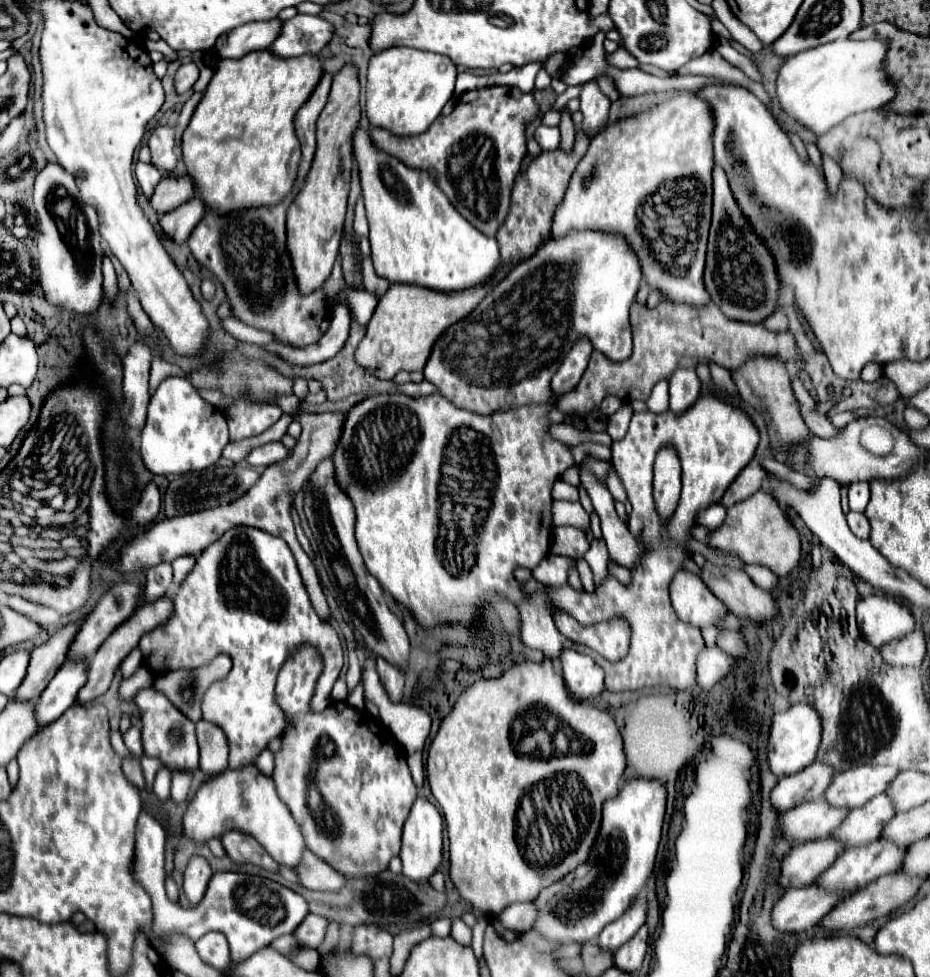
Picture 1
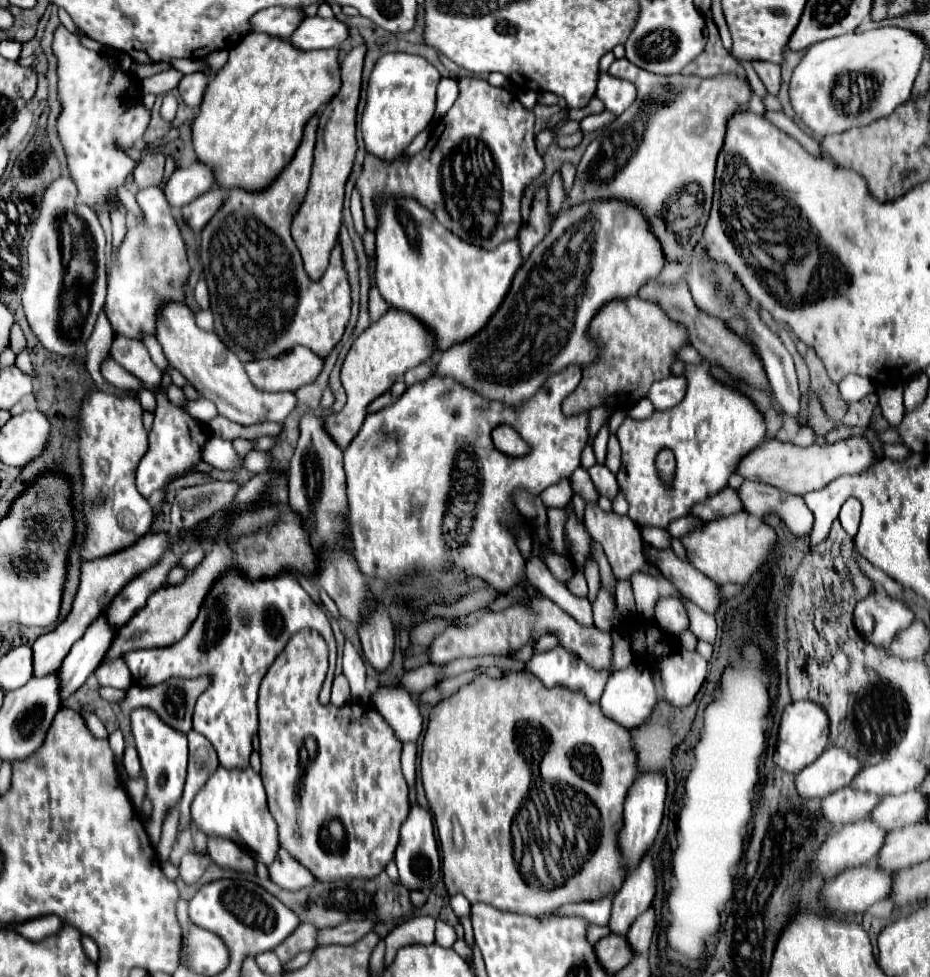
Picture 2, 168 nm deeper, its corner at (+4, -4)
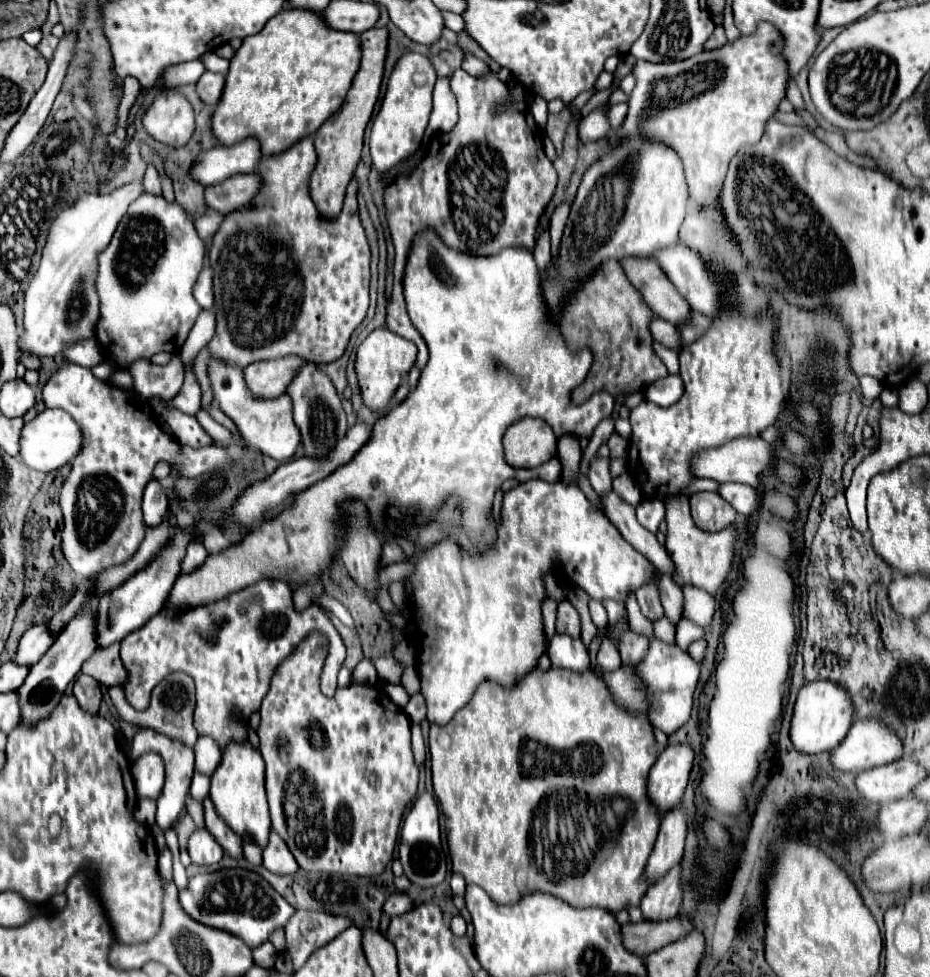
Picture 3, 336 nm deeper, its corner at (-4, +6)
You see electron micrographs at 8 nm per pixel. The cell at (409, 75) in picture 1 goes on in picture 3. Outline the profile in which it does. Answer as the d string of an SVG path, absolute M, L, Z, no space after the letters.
M405 52L387 82L387 92L385 98L381 102L381 110L373 120L371 126L371 160L373 160L373 168L377 172L387 172L389 168L393 168L397 162L405 160L407 156L411 156L423 138L423 132L427 128L431 110L433 110L433 86L435 86L437 74L435 68L431 64L431 60L423 54L417 52Z

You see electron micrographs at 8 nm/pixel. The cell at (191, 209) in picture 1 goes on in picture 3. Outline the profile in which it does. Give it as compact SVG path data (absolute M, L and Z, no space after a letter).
M237 174L219 184L205 188L205 204L219 214L233 212L253 200L259 192L259 176L255 174Z

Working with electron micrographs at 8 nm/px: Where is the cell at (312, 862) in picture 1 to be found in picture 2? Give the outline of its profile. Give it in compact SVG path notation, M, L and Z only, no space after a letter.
M283 848L277 852L275 862L269 864L267 868L269 868L269 878L285 890L301 890L315 882L315 878Z

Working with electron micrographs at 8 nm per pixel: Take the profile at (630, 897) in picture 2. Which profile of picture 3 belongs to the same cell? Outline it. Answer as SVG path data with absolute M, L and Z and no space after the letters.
M677 806L671 812L665 814L659 826L659 834L653 846L653 852L647 860L647 868L643 872L643 878L649 884L655 884L661 880L675 864L679 864L683 856L683 844L685 844L685 812Z

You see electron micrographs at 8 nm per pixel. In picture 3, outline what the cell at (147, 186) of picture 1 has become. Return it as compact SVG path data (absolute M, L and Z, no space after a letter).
M159 194L139 196L119 222L111 244L103 250L103 254L99 254L97 292L101 298L101 318L97 324L97 340L103 352L115 356L123 368L129 368L131 360L137 360L139 356L151 358L157 352L179 354L189 330L203 312L193 296L193 286L203 268L203 258L205 244L179 202L167 202Z

